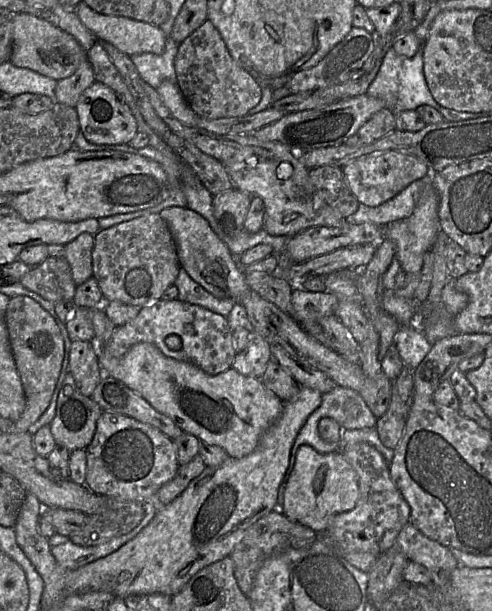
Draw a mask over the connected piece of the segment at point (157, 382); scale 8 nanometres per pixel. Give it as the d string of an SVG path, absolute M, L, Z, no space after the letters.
M101 304L89 308L89 313L95 332L94 344L97 347L97 358L103 374L123 382L155 410L169 417L183 432L195 436L201 442L222 448L231 458L242 458L258 446L264 432L280 416L284 402L268 391L260 379L242 375L233 367L212 376L192 363L166 357L155 345L146 342L133 345L122 357L110 356L104 352L104 345L116 326L110 321Z

